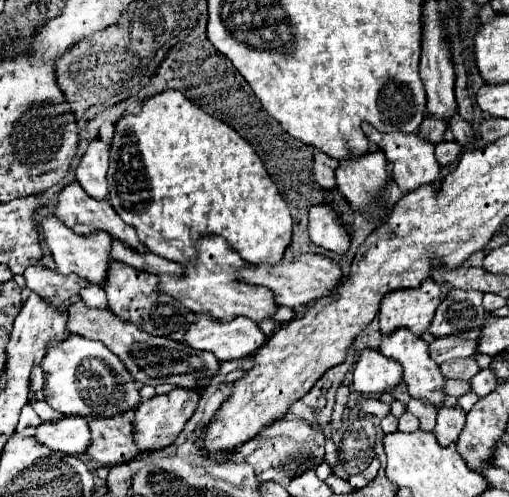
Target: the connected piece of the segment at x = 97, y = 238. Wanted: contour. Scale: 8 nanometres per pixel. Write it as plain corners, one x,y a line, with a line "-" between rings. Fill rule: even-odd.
37,213
37,219
39,219
39,225
41,225
41,233
43,233
45,245
49,247
59,273
63,273
63,275
77,273
79,277
83,277
83,279
87,279
89,283
95,283
95,285
101,285
105,281
105,277
107,277
107,265
111,261
111,257
109,257
111,237
107,233
93,231
91,235
75,235
55,215
45,215
43,217
43,215

